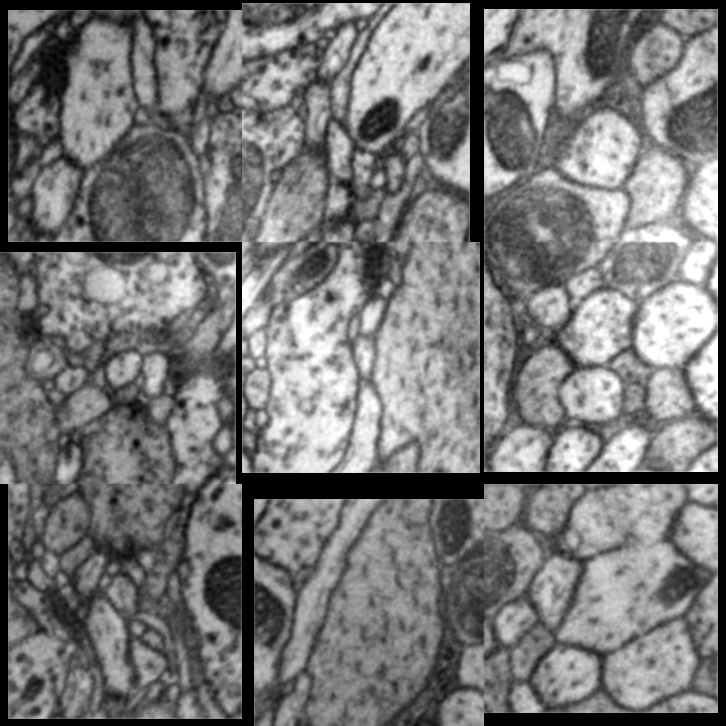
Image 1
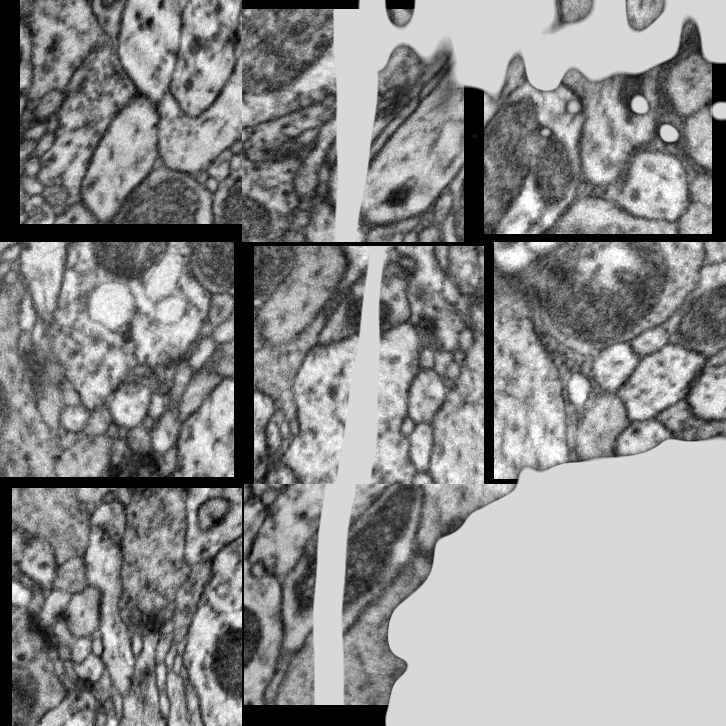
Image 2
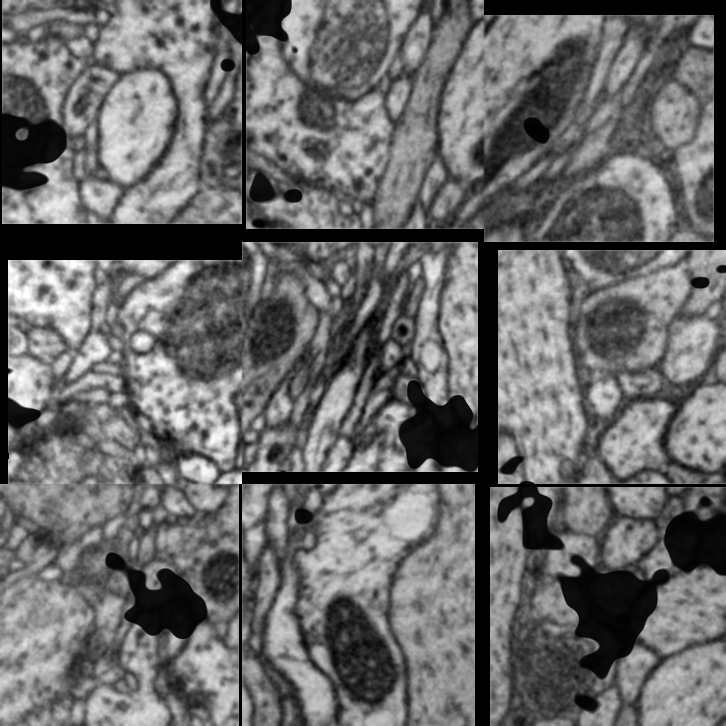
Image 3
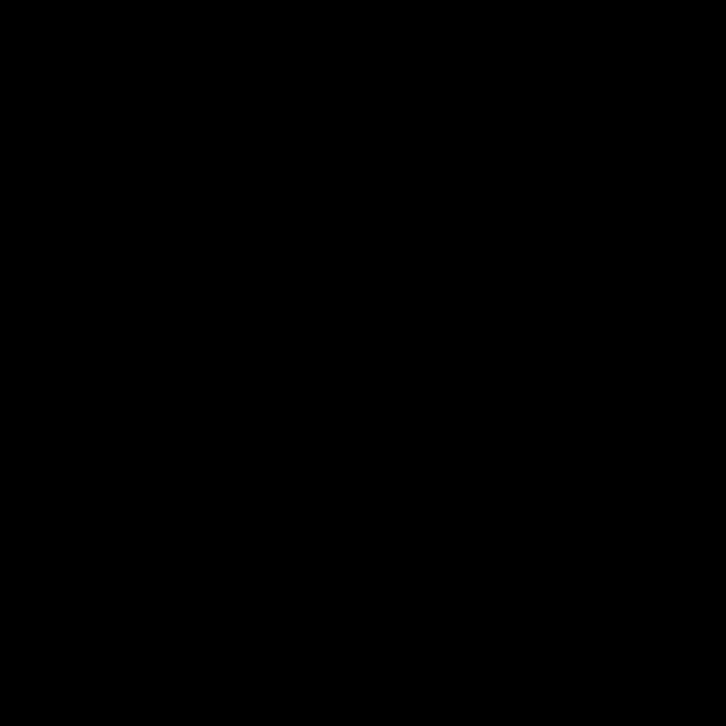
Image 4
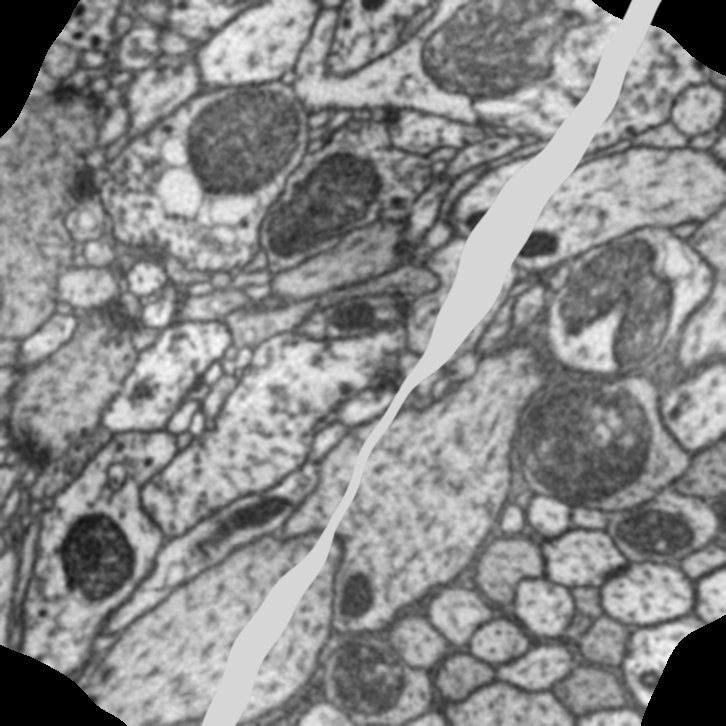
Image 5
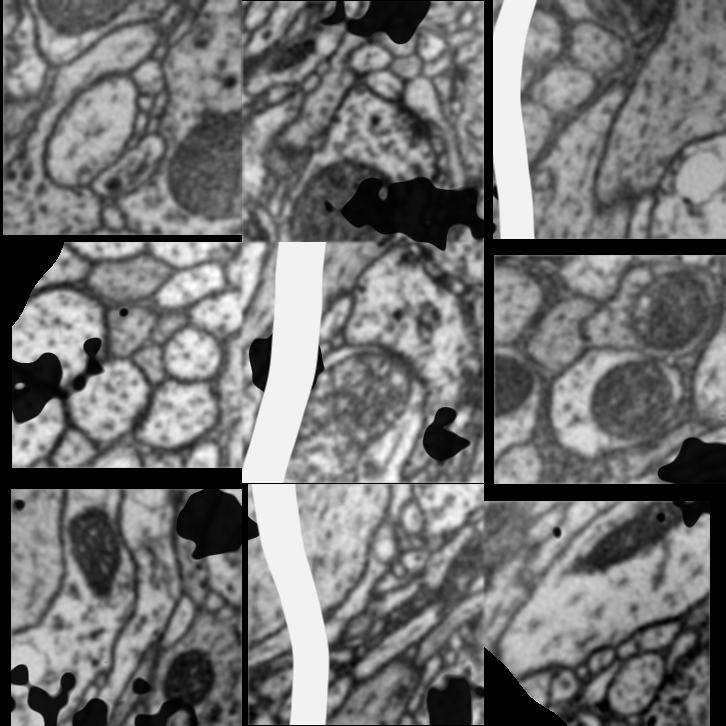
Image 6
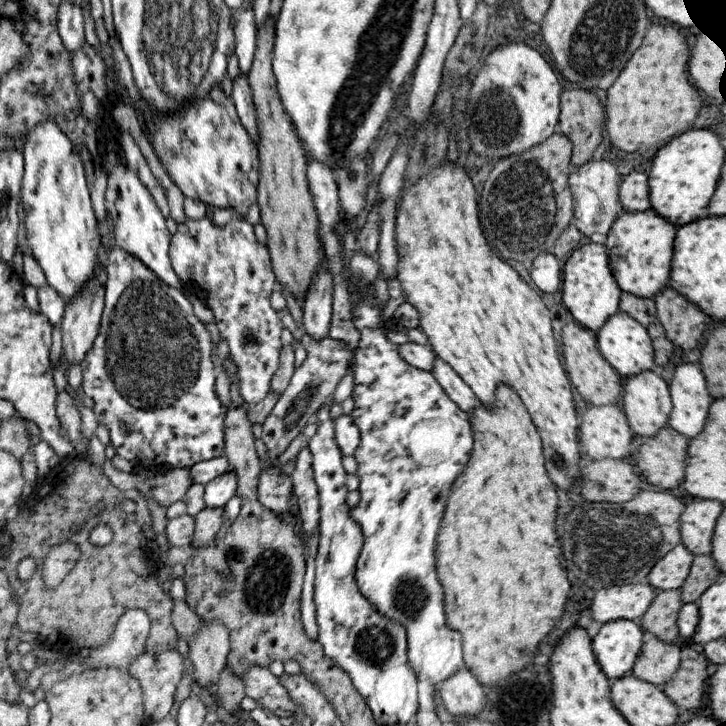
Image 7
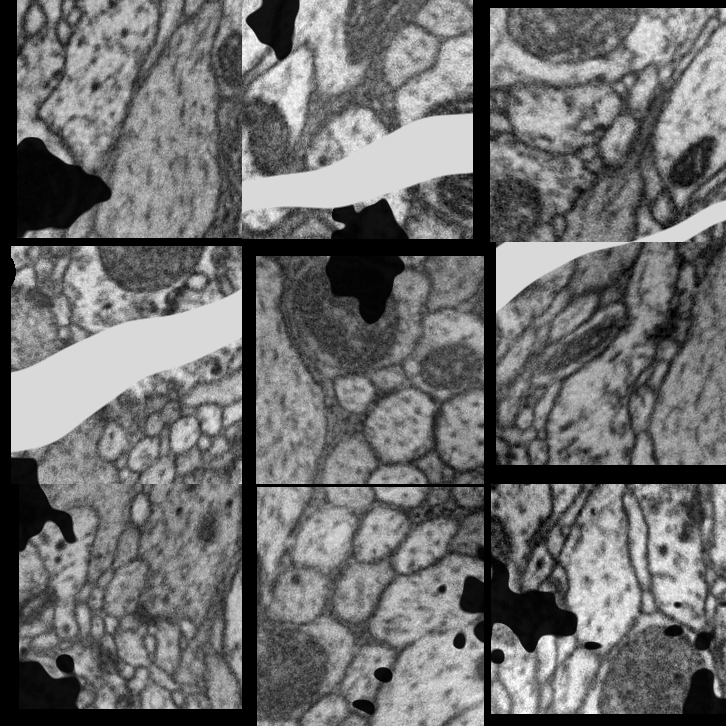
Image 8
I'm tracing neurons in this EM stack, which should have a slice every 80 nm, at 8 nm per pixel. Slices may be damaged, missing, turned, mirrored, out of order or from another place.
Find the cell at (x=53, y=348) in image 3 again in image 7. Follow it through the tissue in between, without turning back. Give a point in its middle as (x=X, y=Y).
(x=14, y=434)

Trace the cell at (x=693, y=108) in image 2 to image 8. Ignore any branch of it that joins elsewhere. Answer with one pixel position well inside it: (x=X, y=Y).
(x=411, y=50)

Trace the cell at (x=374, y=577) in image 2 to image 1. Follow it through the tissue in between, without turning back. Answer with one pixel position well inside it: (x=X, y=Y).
(x=314, y=595)

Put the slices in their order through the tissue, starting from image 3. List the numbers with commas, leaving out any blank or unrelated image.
3, 6, 7, 8, 1, 5, 2

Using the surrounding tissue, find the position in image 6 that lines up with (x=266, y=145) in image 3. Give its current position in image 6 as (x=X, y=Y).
(x=472, y=338)

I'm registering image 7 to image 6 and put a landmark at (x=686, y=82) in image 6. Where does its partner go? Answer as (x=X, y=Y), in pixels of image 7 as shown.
(x=506, y=498)

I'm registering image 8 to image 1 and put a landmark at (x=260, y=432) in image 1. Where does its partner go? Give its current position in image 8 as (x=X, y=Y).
(x=74, y=26)

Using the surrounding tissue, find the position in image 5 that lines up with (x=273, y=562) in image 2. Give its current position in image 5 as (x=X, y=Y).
(x=166, y=508)

